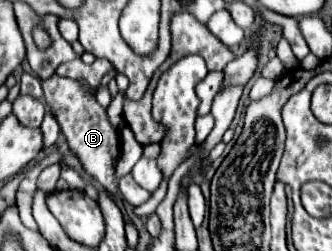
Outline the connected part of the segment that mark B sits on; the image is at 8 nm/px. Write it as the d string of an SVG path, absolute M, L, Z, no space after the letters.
M53 74L51 78L41 80L41 88L43 88L47 110L59 122L61 132L67 138L69 150L79 158L85 174L89 174L109 194L119 196L119 188L115 182L115 164L121 154L121 142L119 142L117 128L113 128L107 118L107 110L95 100L93 92L89 92L87 88L81 88L77 80Z

